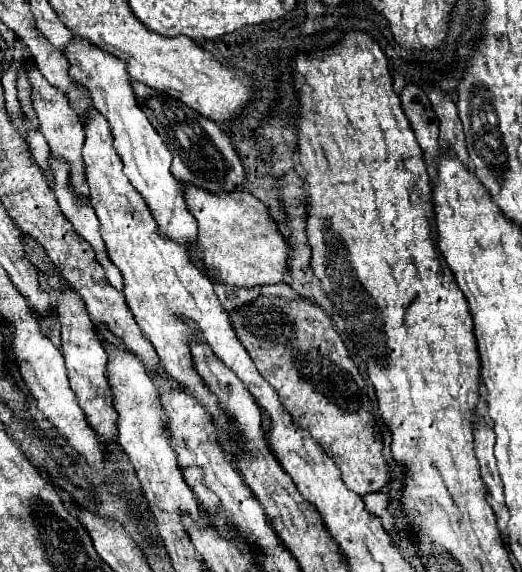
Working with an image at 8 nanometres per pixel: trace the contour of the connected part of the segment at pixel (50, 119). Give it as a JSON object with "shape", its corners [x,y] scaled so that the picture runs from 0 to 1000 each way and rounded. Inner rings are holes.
{"shape":[[[61,103],[46,107],[46,117],[57,121],[54,128],[54,142],[61,149],[61,177],[65,177],[65,191],[77,212],[77,229],[88,240],[100,267],[115,278],[123,278],[134,288],[134,327],[142,330],[146,344],[161,344],[169,348],[169,323],[165,323],[165,302],[161,302],[161,281],[157,281],[157,253],[161,253],[161,222],[149,208],[149,201],[142,198],[142,191],[134,187],[134,177],[126,170],[126,163],[119,163],[111,152],[96,149],[80,128],[69,121],[69,114],[61,110]]]}

